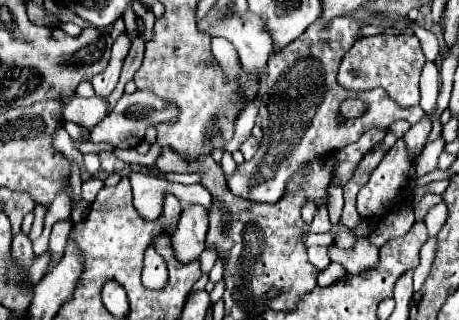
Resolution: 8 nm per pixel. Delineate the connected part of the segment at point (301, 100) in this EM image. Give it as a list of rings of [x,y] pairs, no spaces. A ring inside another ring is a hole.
[[[334,18],[326,24],[316,20],[306,28],[298,40],[292,40],[290,46],[272,52],[268,60],[268,80],[266,92],[260,98],[260,126],[262,126],[262,144],[254,154],[254,160],[244,162],[236,168],[234,174],[226,178],[228,188],[234,196],[244,198],[248,202],[274,204],[286,192],[286,182],[292,174],[302,168],[308,160],[324,156],[326,152],[344,148],[358,140],[366,128],[386,128],[396,120],[408,120],[416,124],[424,114],[420,106],[414,108],[398,108],[382,88],[374,92],[346,92],[338,82],[338,60],[334,52],[348,52],[352,44],[358,40],[358,32],[364,24],[350,18]],[[346,98],[360,98],[368,104],[368,110],[362,118],[354,118],[348,122],[338,122],[340,104]]]

